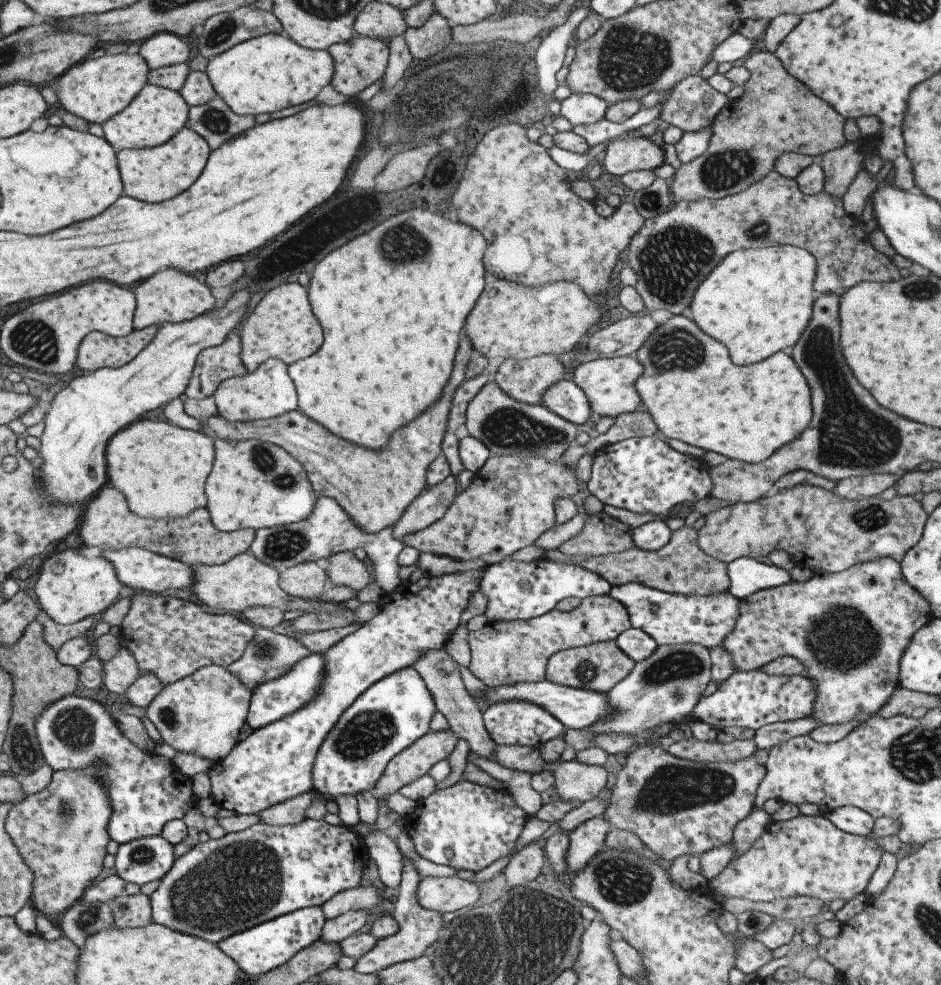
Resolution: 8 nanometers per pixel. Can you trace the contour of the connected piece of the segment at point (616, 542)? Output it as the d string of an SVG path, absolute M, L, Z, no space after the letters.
M604 512L587 515L579 532L559 546L564 555L601 556L635 547L630 530Z

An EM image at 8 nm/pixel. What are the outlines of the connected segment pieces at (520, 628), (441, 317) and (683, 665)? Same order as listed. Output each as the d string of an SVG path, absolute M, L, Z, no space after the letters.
M608 594L582 599L579 606L570 611L553 609L527 620L487 622L482 628L467 633L466 641L470 650L467 668L489 689L542 681L546 660L553 653L591 643L613 641L629 627L623 605Z
M411 208L411 210L399 212L387 218L385 222L377 224L369 232L345 242L341 248L329 252L321 262L317 262L311 272L306 293L311 312L323 328L323 344L319 346L315 354L311 354L311 358L286 365L287 374L296 390L297 410L309 416L311 420L319 422L321 426L325 426L331 434L341 436L353 444L375 450L380 449L387 442L387 438L391 436L395 428L407 424L409 420L413 420L419 412L423 412L434 400L437 400L443 385L452 373L453 356L457 350L457 338L461 334L463 320L473 308L473 304L484 287L484 266L481 266L483 250L485 250L485 240L473 228L445 220L439 214L433 214L423 208Z
M695 643L678 645L656 645L655 650L643 660L634 662L631 672L622 678L611 690L606 692L608 703L614 708L614 714L603 717L587 729L593 733L623 733L637 740L661 724L685 723L691 728L692 736L700 741L715 741L716 730L708 724L690 718L690 712L707 686L710 678L710 652L707 647Z

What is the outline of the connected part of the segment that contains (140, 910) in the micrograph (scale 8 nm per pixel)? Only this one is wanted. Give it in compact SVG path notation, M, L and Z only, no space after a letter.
M121 893L110 904L114 925L117 928L142 927L151 920L150 898L142 893Z

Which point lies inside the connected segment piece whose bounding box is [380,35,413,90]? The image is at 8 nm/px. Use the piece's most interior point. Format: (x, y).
(399, 59)

